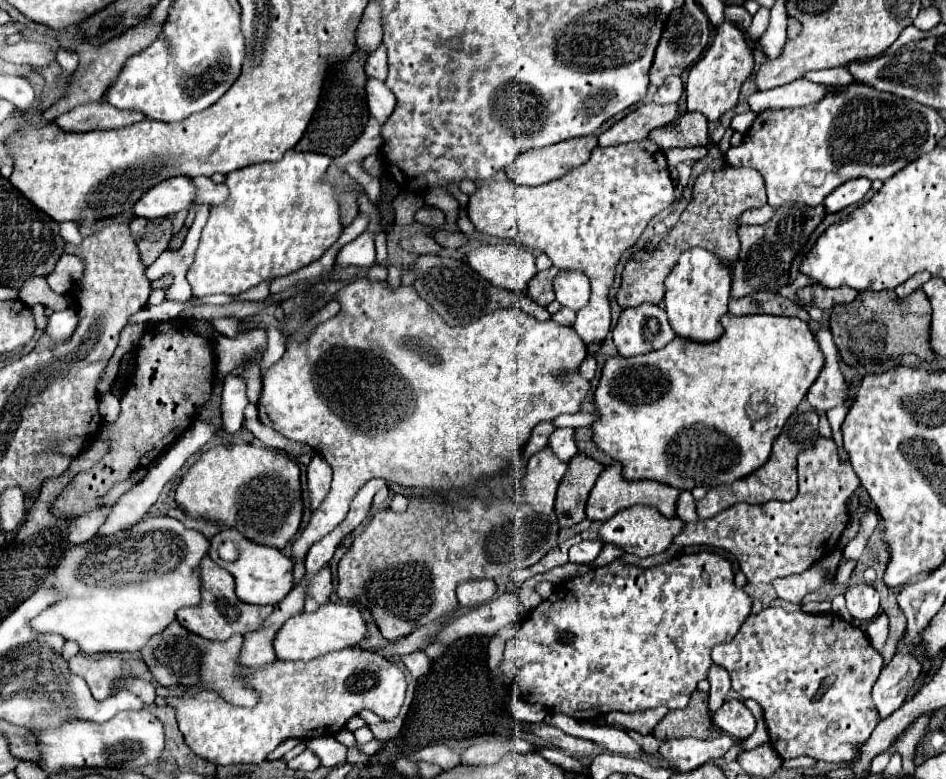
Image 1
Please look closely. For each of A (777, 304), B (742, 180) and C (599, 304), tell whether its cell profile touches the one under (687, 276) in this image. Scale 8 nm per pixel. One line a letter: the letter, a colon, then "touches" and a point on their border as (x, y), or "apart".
A: touches (727, 305)
B: touches (691, 249)
C: apart

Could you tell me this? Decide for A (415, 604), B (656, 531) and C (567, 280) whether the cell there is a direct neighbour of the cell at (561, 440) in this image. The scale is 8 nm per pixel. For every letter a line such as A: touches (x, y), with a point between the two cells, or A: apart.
A: touches (554, 454)
B: apart
C: apart

